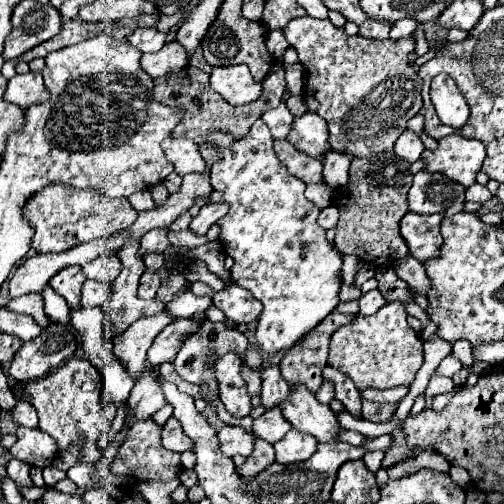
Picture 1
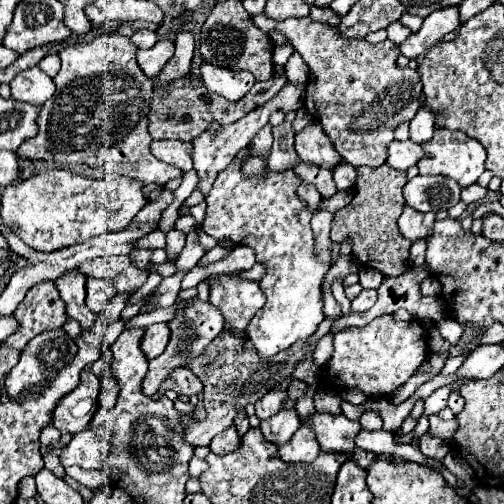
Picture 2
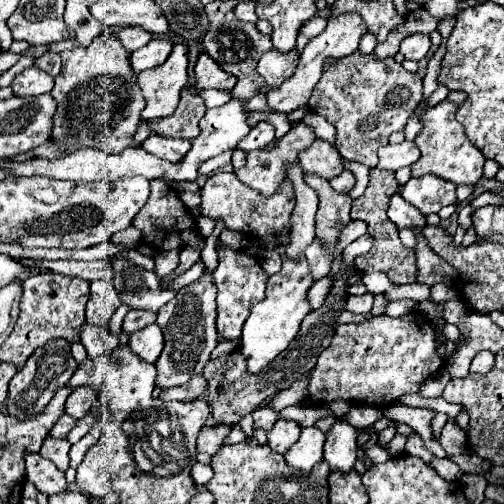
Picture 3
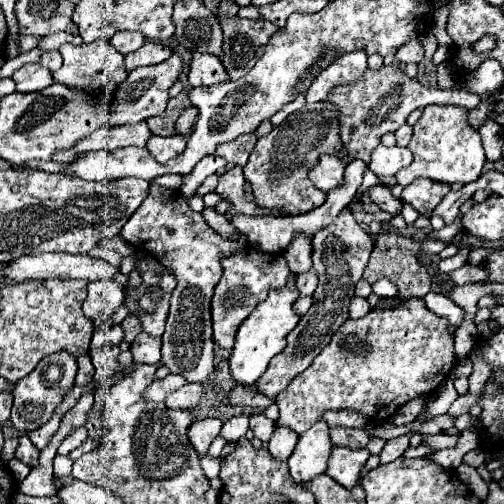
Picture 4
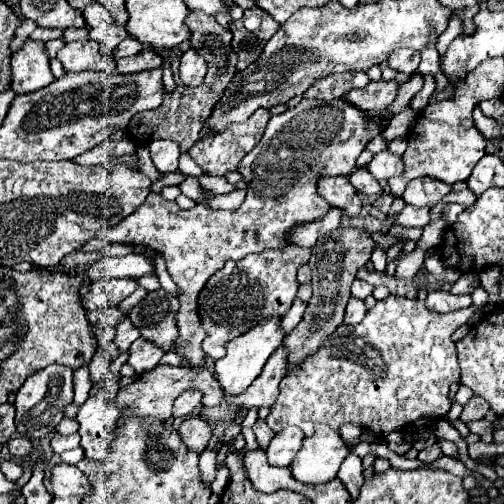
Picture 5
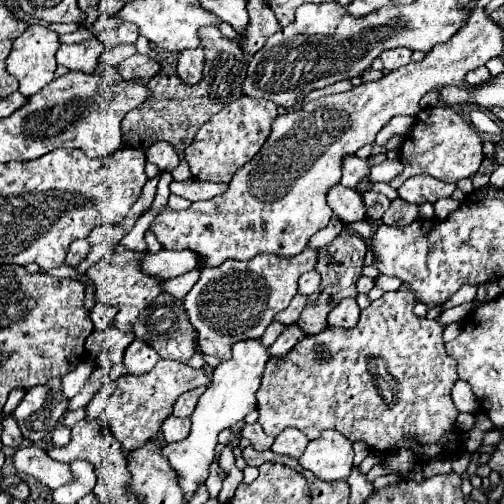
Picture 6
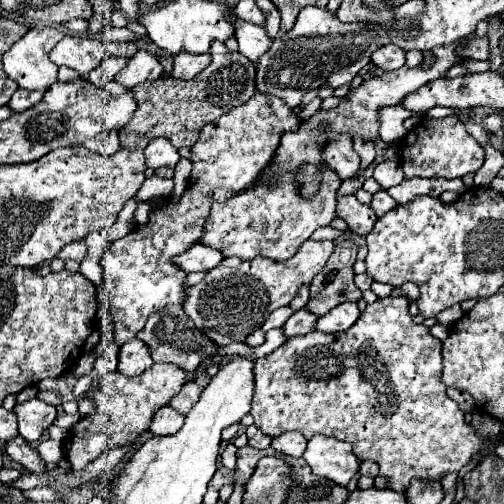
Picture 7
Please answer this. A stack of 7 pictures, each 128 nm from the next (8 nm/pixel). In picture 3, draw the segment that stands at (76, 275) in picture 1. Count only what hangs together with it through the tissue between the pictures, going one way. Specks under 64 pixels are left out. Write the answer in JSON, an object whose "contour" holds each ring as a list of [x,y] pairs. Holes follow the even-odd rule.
{"contour":[[[84,322],[84,328],[80,330],[80,342],[88,350],[90,358],[96,358],[96,356],[100,356],[100,354],[104,354],[108,350],[108,346],[102,340],[102,336],[106,332],[108,332],[108,328],[96,328],[96,326]]]}

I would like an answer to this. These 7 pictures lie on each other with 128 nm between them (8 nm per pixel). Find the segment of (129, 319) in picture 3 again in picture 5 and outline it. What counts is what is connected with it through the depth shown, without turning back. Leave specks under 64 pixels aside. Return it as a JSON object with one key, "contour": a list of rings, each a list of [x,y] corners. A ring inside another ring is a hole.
{"contour":[[[124,318],[124,320],[118,324],[118,328],[116,328],[116,344],[118,344],[118,348],[120,348],[120,350],[128,350],[130,344],[132,344],[136,338],[140,338],[140,330],[138,330],[134,324],[130,324],[128,318]]]}

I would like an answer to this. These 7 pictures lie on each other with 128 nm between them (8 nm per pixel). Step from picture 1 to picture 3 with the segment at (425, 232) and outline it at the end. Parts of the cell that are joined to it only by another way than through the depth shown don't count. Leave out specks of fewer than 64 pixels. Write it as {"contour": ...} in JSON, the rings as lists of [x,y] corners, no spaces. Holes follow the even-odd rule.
{"contour":[[[398,194],[392,196],[388,218],[402,230],[402,228],[426,228],[426,218],[412,208],[412,204],[404,202]]]}

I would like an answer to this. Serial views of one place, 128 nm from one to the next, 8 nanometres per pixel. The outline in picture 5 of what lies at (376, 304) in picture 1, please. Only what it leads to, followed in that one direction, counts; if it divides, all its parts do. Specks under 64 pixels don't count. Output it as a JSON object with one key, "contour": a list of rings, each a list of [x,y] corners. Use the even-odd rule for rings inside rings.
{"contour":[[[350,298],[348,306],[346,306],[346,316],[344,316],[344,324],[358,324],[362,318],[366,316],[366,306],[362,300],[358,298]]]}

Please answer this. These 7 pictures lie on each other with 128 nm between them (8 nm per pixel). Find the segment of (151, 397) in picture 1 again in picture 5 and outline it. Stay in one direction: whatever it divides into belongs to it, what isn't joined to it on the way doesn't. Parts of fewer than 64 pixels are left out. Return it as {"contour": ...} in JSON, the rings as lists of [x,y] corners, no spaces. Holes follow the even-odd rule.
{"contour":[[[304,98],[300,104],[286,110],[284,114],[272,116],[264,136],[260,138],[260,142],[242,158],[238,170],[242,172],[242,176],[248,182],[248,194],[246,194],[246,198],[238,210],[232,210],[232,212],[230,210],[210,210],[202,204],[196,204],[190,210],[180,210],[176,202],[164,200],[160,196],[160,192],[150,192],[148,198],[144,200],[144,204],[136,212],[132,212],[128,218],[124,218],[118,226],[106,228],[100,232],[98,238],[102,238],[102,240],[122,242],[122,244],[130,244],[130,246],[144,244],[144,246],[148,246],[154,252],[160,252],[164,256],[168,274],[172,276],[172,280],[176,282],[176,286],[180,290],[180,296],[178,296],[180,312],[176,314],[178,338],[176,338],[174,352],[186,360],[184,366],[202,368],[206,362],[206,356],[202,350],[202,340],[204,340],[206,332],[200,324],[198,314],[198,296],[200,294],[198,292],[204,288],[208,278],[216,270],[220,270],[226,260],[240,260],[242,256],[252,254],[252,252],[288,246],[286,232],[292,226],[320,220],[330,210],[330,206],[316,192],[318,178],[320,176],[340,176],[340,174],[352,172],[356,168],[356,160],[358,160],[360,152],[366,148],[366,144],[376,134],[380,134],[384,130],[386,122],[388,120],[384,120],[384,116],[382,118],[368,118],[362,110],[354,108],[344,98],[336,98],[330,102]]]}

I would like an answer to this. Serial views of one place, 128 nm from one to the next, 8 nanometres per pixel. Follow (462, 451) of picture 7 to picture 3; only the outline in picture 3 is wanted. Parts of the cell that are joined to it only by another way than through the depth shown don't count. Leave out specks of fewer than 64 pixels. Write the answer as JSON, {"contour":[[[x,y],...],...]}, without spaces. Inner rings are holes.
{"contour":[[[408,314],[402,318],[378,316],[372,320],[364,320],[360,324],[340,324],[328,348],[322,350],[318,356],[318,364],[312,370],[310,384],[308,384],[308,400],[314,404],[328,404],[332,400],[360,402],[372,408],[386,408],[388,404],[396,402],[406,392],[418,392],[420,384],[442,370],[444,360],[438,354],[436,334],[432,326],[416,314]]]}

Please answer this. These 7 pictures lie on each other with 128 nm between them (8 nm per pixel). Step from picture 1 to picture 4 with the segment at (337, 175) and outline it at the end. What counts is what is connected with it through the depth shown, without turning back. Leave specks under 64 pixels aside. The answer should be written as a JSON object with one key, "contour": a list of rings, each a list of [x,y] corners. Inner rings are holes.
{"contour":[[[350,160],[348,166],[346,166],[346,172],[344,172],[344,184],[330,190],[326,194],[326,204],[322,204],[320,208],[312,210],[312,212],[306,212],[304,216],[280,216],[280,218],[274,218],[274,216],[246,216],[244,214],[236,214],[232,224],[242,232],[246,234],[250,246],[254,248],[260,248],[260,252],[284,252],[286,246],[290,244],[290,240],[296,236],[296,234],[308,234],[308,236],[314,236],[320,228],[328,226],[328,222],[340,214],[340,208],[346,208],[358,186],[362,184],[362,174],[368,166],[362,162],[362,160]]]}

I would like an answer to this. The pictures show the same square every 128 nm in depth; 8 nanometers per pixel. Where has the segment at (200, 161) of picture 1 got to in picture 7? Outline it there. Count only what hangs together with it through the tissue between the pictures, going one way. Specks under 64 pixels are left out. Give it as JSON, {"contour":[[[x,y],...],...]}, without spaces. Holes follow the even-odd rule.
{"contour":[[[154,138],[146,150],[146,166],[148,168],[160,168],[160,166],[168,166],[168,168],[174,168],[176,162],[180,160],[180,154],[178,150],[166,140],[166,138]]]}

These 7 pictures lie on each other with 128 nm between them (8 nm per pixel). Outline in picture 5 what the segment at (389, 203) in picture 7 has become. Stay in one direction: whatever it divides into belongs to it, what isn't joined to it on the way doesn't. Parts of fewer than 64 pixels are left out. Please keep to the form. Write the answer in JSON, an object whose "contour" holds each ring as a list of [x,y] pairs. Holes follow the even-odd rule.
{"contour":[[[404,206],[402,214],[396,218],[396,224],[400,224],[400,226],[426,226],[428,222],[430,222],[430,210],[428,208]]]}

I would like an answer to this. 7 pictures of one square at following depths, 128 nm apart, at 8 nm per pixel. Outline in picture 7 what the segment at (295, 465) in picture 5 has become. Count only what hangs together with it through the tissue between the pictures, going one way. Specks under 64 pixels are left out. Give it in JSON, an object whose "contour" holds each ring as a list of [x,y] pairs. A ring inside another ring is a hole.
{"contour":[[[320,434],[308,440],[304,460],[316,476],[342,486],[346,486],[360,468],[360,460],[352,452],[352,444],[336,438],[324,438]]]}

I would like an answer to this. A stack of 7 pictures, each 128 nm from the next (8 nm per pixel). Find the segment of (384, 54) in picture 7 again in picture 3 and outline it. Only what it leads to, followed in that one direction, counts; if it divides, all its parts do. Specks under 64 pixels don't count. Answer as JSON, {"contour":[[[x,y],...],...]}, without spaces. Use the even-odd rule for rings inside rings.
{"contour":[[[412,34],[400,44],[400,52],[408,60],[422,60],[430,50],[430,34]]]}

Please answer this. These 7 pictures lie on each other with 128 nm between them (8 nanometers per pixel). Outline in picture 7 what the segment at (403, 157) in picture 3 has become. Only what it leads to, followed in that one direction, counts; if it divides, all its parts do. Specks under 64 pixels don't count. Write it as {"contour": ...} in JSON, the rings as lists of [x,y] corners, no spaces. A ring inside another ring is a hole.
{"contour":[[[384,160],[384,162],[380,162],[380,164],[374,168],[374,180],[376,180],[384,190],[388,190],[390,186],[400,184],[400,182],[404,180],[400,162],[398,162],[398,160]]]}

